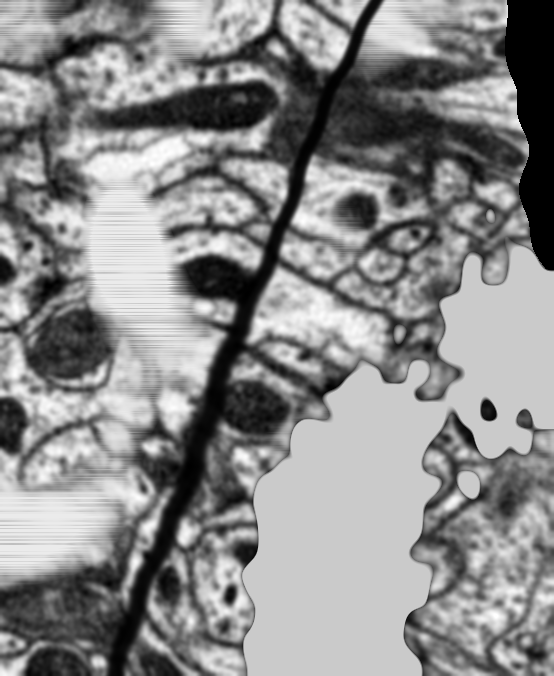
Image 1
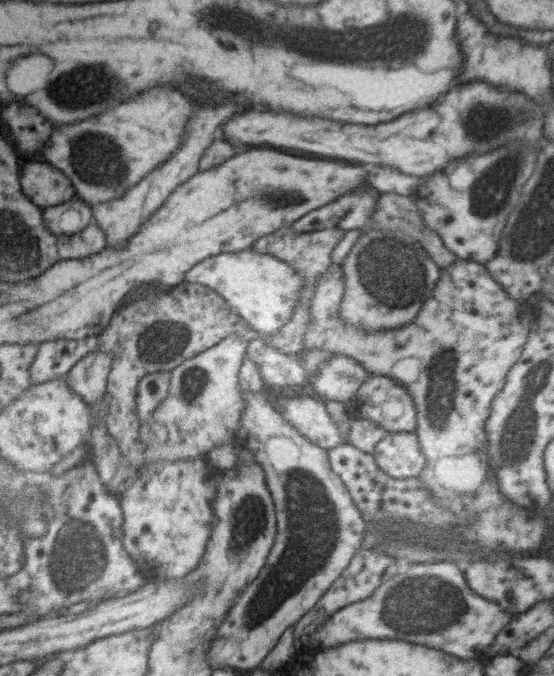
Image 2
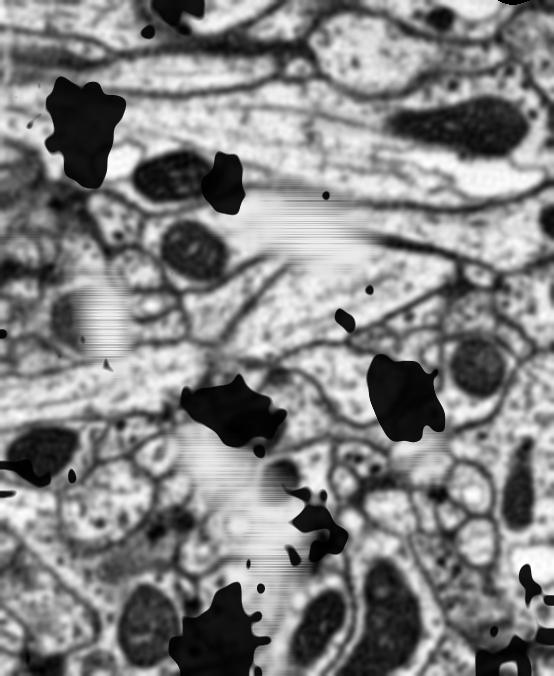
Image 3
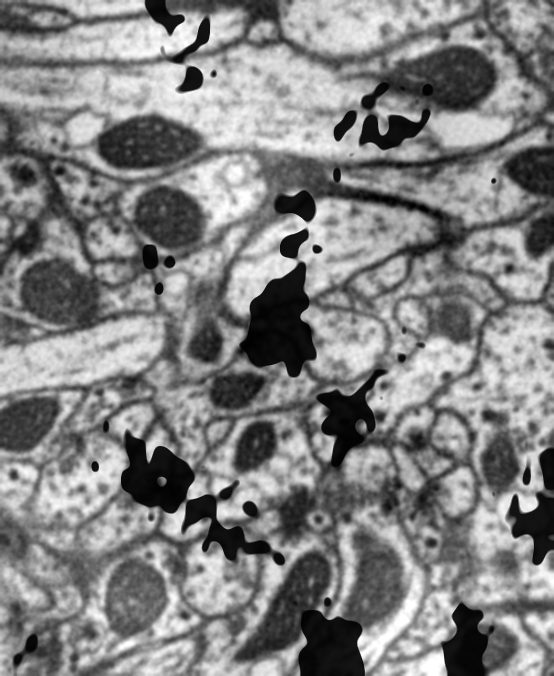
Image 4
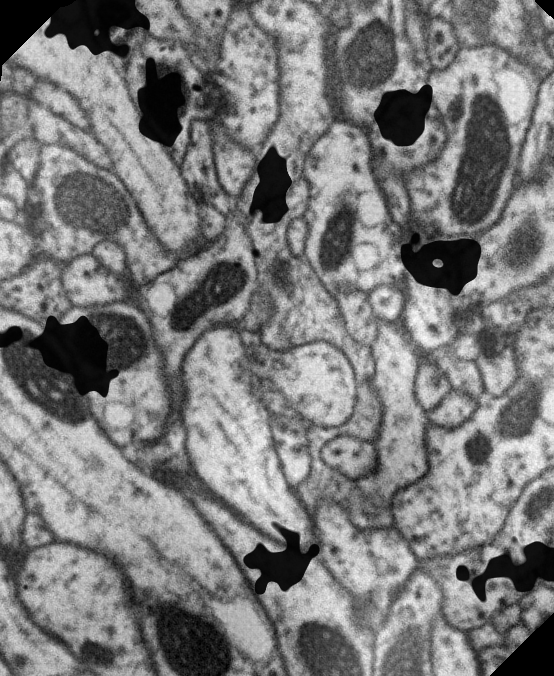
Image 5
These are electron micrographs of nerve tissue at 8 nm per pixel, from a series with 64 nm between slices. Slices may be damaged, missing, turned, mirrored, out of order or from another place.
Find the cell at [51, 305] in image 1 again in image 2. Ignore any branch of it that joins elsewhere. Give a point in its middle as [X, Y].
[395, 213]

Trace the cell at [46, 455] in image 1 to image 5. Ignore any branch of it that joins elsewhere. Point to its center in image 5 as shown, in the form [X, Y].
[457, 407]

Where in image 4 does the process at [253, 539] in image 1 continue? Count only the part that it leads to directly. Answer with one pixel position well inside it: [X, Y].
[222, 570]

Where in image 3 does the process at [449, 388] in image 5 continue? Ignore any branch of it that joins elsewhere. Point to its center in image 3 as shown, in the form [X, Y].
[429, 471]

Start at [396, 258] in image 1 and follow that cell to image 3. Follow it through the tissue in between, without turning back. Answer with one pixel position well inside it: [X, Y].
[147, 304]

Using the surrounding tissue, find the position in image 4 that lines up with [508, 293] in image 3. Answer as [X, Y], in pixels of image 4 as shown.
[481, 242]

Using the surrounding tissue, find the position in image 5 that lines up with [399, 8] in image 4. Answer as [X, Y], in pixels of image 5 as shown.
[104, 650]

